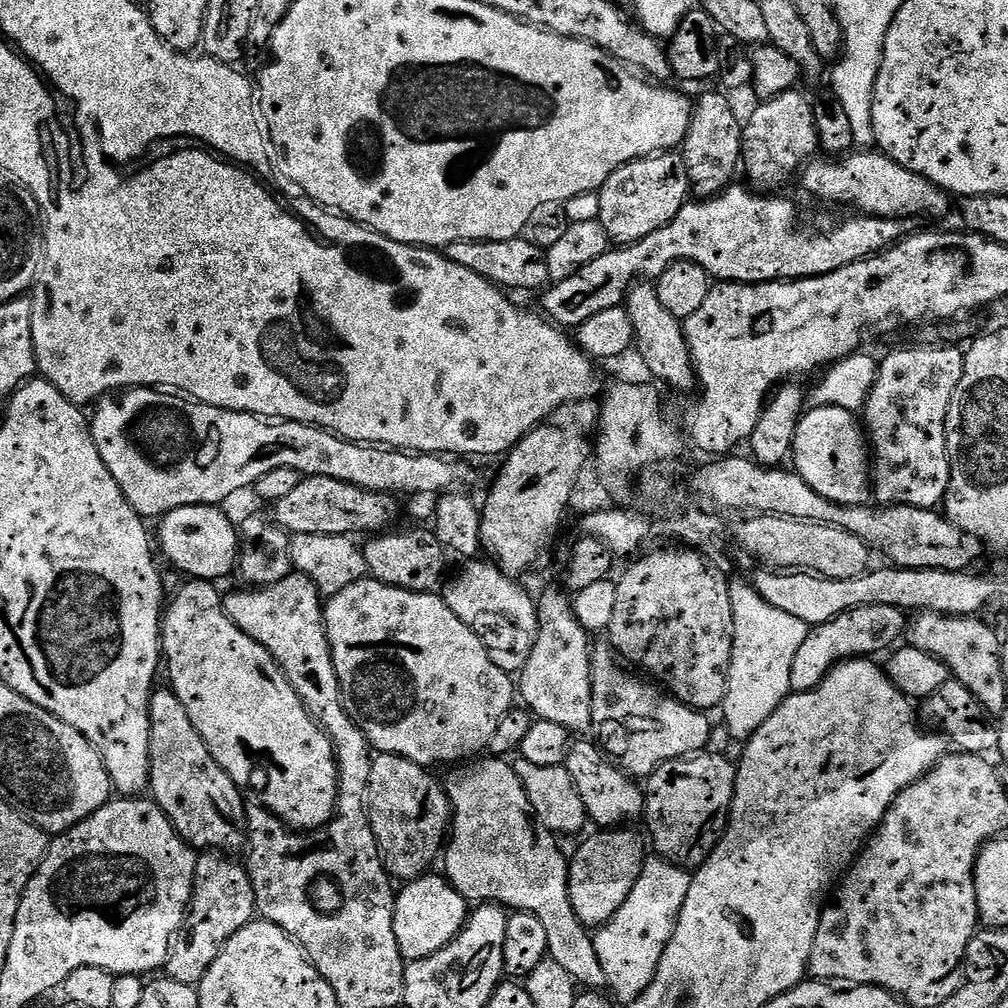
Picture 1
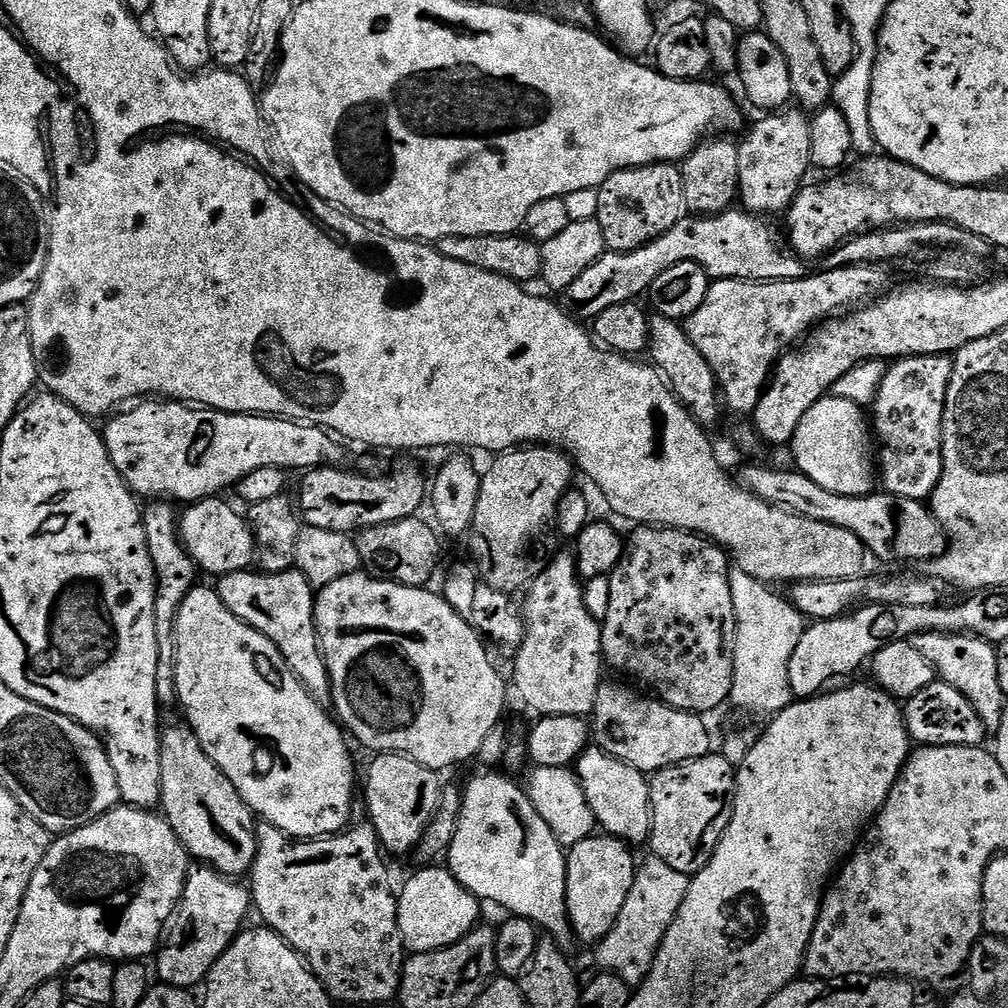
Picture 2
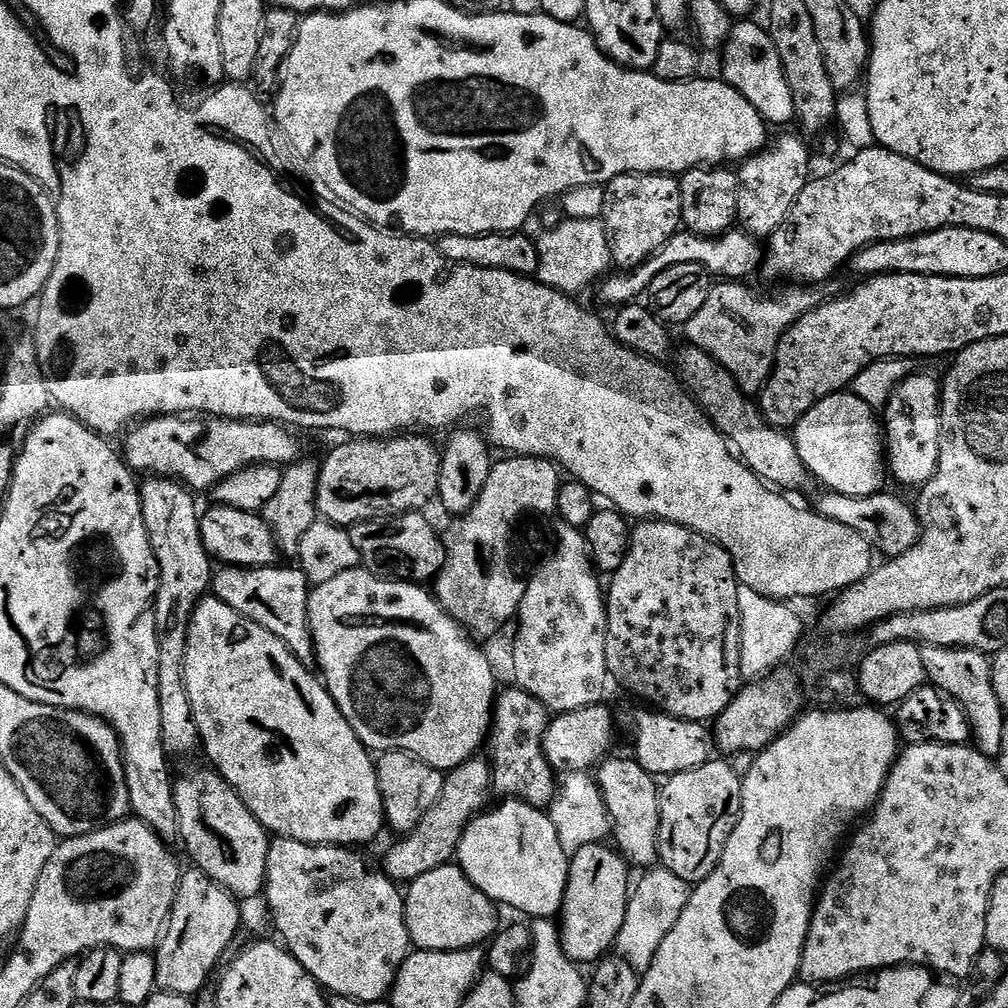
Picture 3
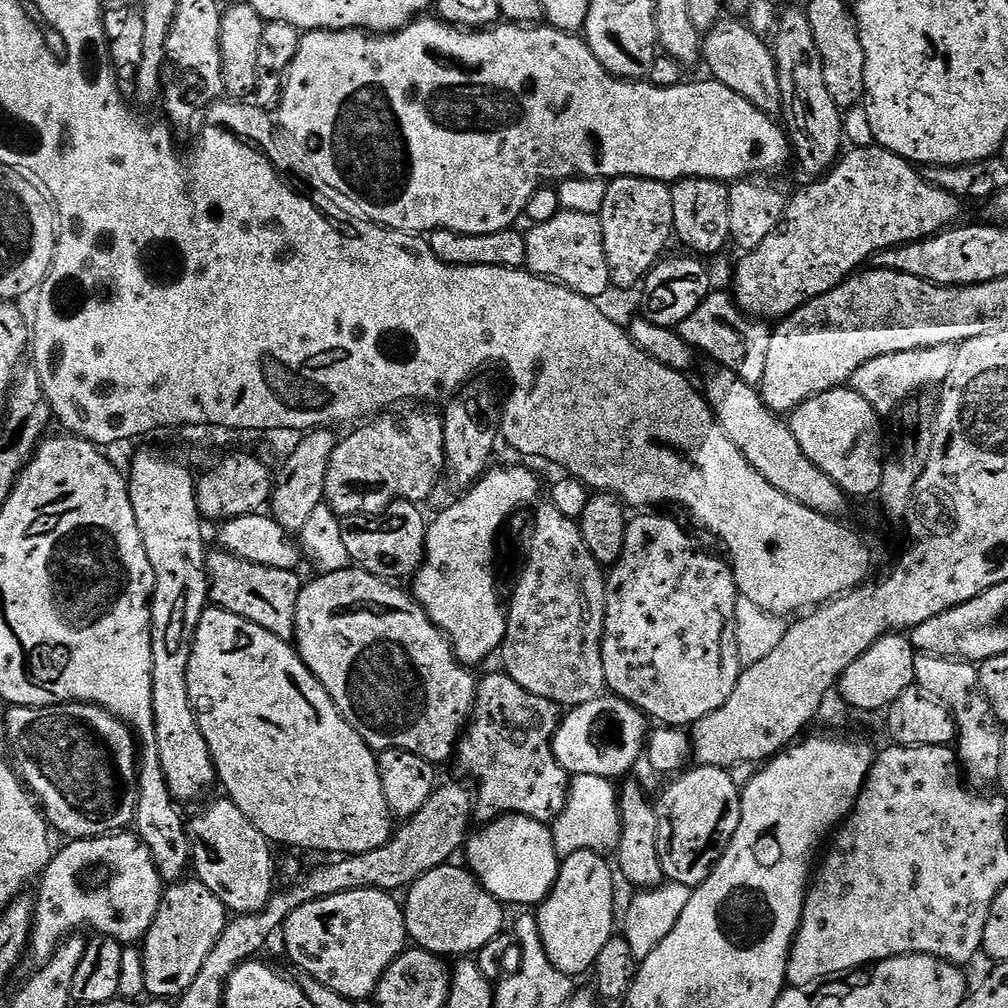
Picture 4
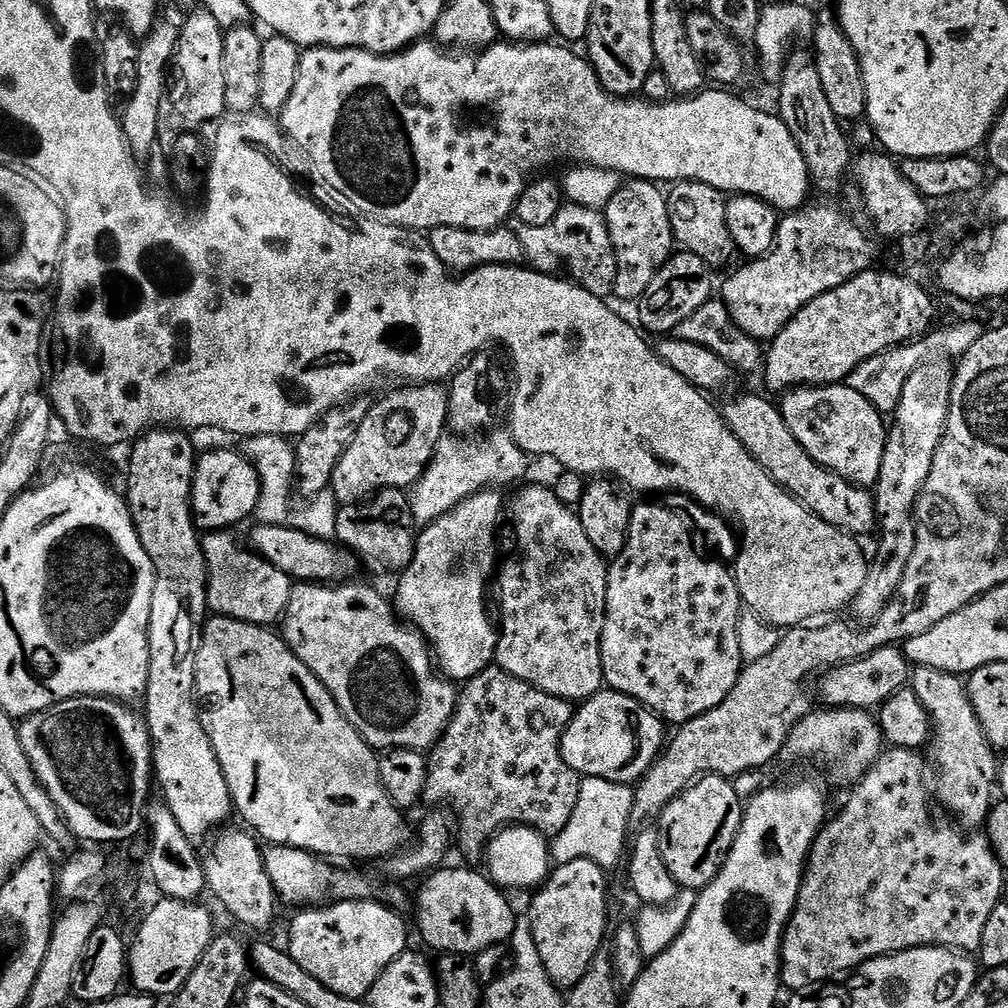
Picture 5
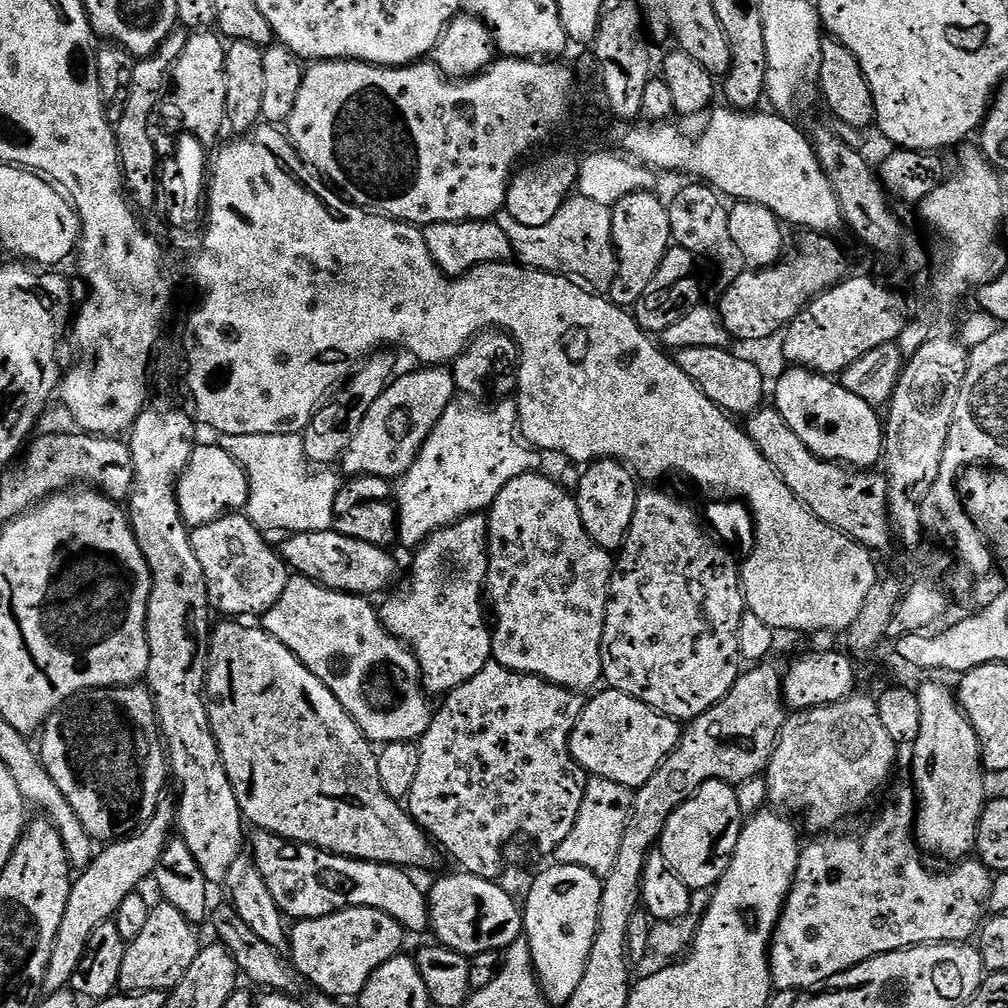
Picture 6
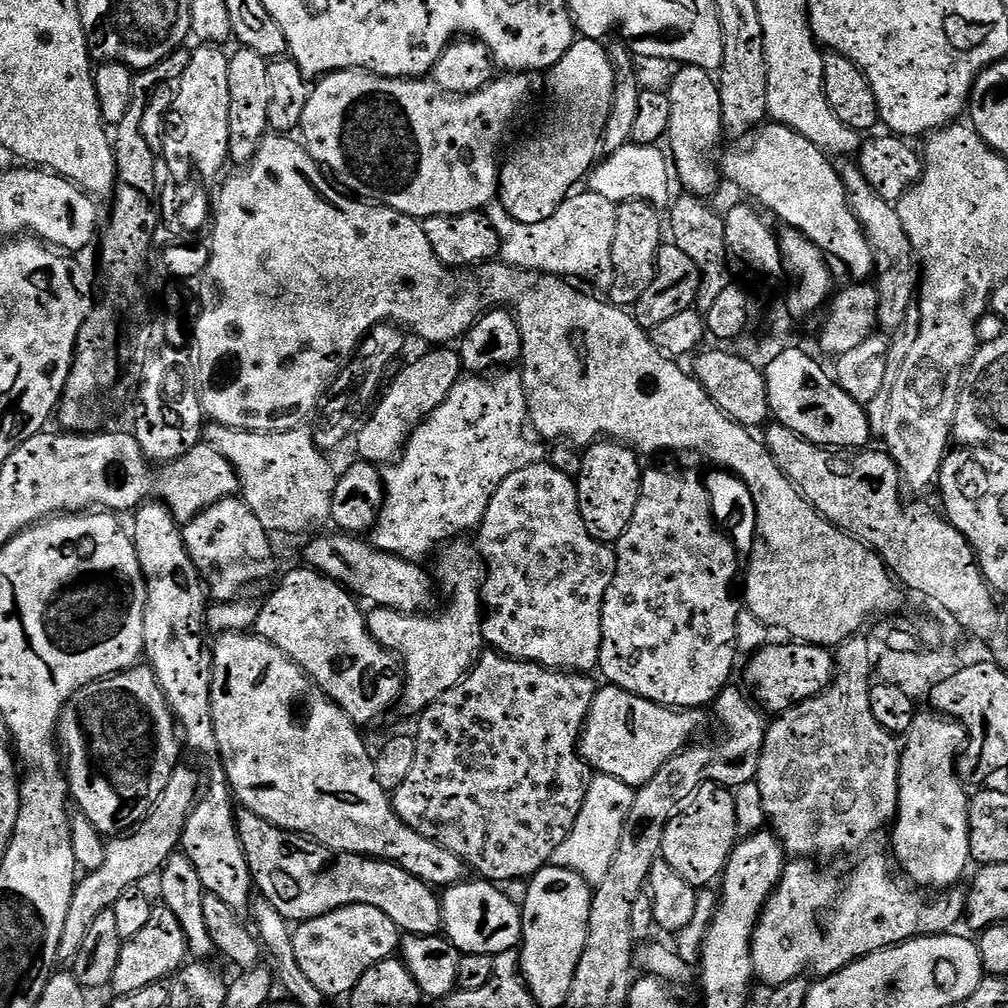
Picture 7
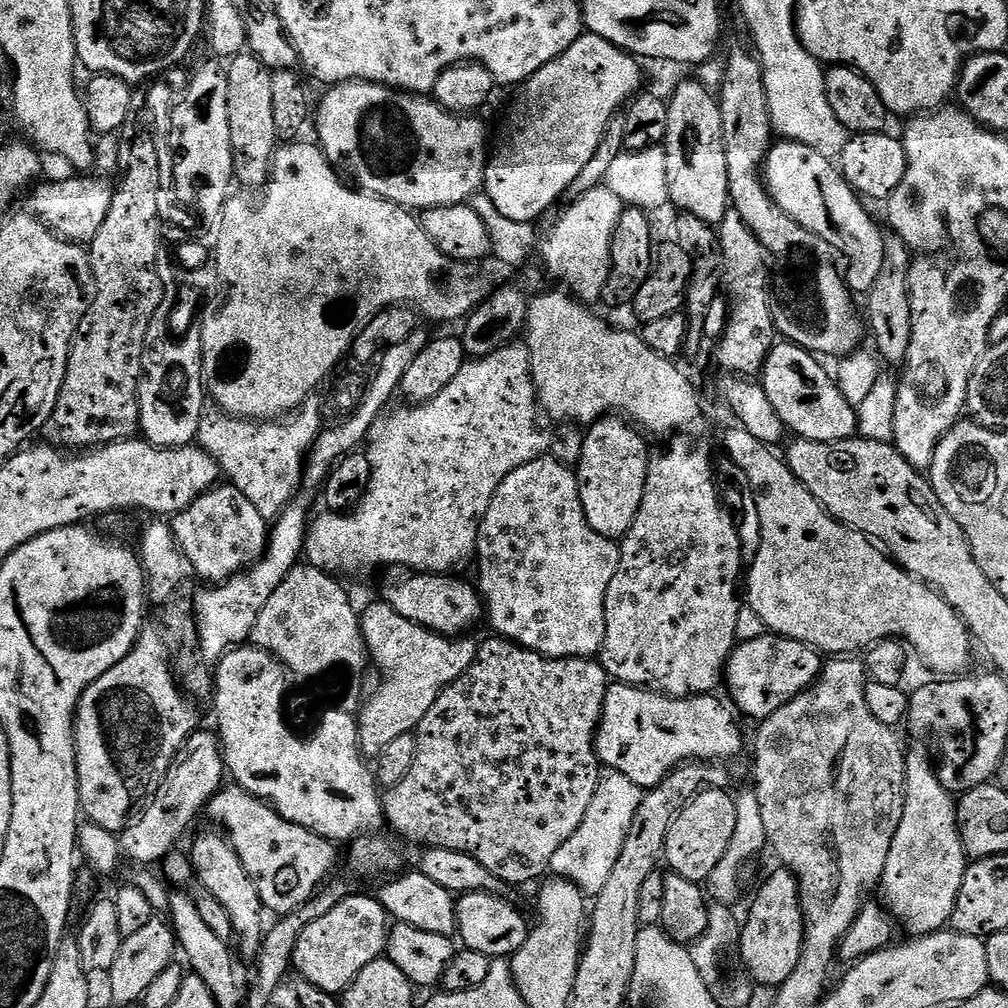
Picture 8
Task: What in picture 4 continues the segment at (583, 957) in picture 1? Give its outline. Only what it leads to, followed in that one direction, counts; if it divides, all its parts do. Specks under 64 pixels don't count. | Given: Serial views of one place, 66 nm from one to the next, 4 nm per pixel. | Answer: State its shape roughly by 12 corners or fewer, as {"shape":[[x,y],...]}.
{"shape":[[500,816],[466,840],[505,906],[538,906],[562,863],[551,827]]}

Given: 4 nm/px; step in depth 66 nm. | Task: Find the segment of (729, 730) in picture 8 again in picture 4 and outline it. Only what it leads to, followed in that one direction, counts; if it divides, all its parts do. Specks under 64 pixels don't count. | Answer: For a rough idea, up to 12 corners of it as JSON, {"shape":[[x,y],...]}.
{"shape":[[609,695],[567,709],[552,739],[572,776],[624,778],[650,735]]}

